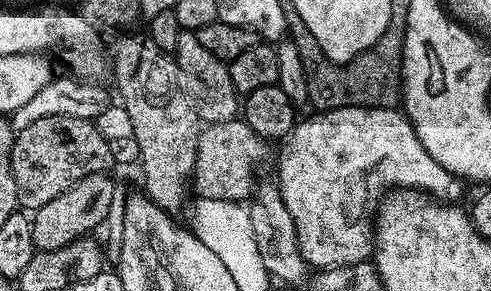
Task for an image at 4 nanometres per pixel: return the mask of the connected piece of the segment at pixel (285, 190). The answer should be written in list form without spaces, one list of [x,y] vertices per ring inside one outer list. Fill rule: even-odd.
[[[355,104],[350,105],[348,107],[338,107],[336,109],[325,109],[323,112],[313,113],[313,118],[308,118],[305,120],[297,121],[296,126],[293,128],[292,133],[288,135],[287,138],[283,139],[282,145],[284,146],[280,150],[280,163],[276,166],[276,174],[275,177],[278,179],[278,185],[280,187],[280,195],[282,196],[282,200],[286,204],[286,208],[290,210],[290,216],[294,220],[294,228],[296,229],[296,235],[298,236],[298,248],[302,252],[302,256],[304,257],[304,261],[308,263],[309,267],[312,268],[327,268],[330,266],[349,266],[350,264],[354,264],[355,262],[363,262],[365,259],[369,257],[370,251],[374,246],[374,222],[370,217],[368,218],[368,201],[372,201],[372,204],[379,203],[380,199],[384,197],[386,193],[386,188],[395,187],[397,184],[403,184],[405,187],[414,189],[414,190],[422,190],[426,194],[431,194],[433,199],[436,200],[456,200],[456,198],[460,194],[460,186],[462,186],[461,179],[457,178],[456,175],[451,174],[449,170],[446,168],[442,168],[442,164],[438,164],[438,160],[434,160],[434,156],[430,156],[430,152],[426,152],[426,148],[422,148],[422,144],[418,140],[418,136],[414,132],[414,128],[412,127],[412,123],[408,121],[407,117],[399,109],[396,110],[388,110],[392,108],[385,108],[380,104],[371,104],[371,105],[361,105]]]

